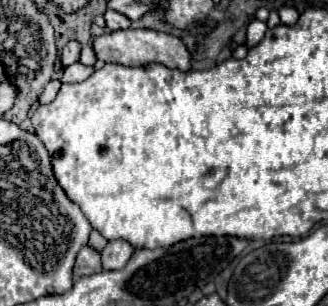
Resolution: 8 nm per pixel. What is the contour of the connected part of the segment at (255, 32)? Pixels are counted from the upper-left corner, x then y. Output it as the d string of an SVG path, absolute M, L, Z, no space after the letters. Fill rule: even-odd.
M253 21L253 23L247 27L247 47L257 45L257 43L263 39L265 31L267 31L267 25L265 25L263 21Z

